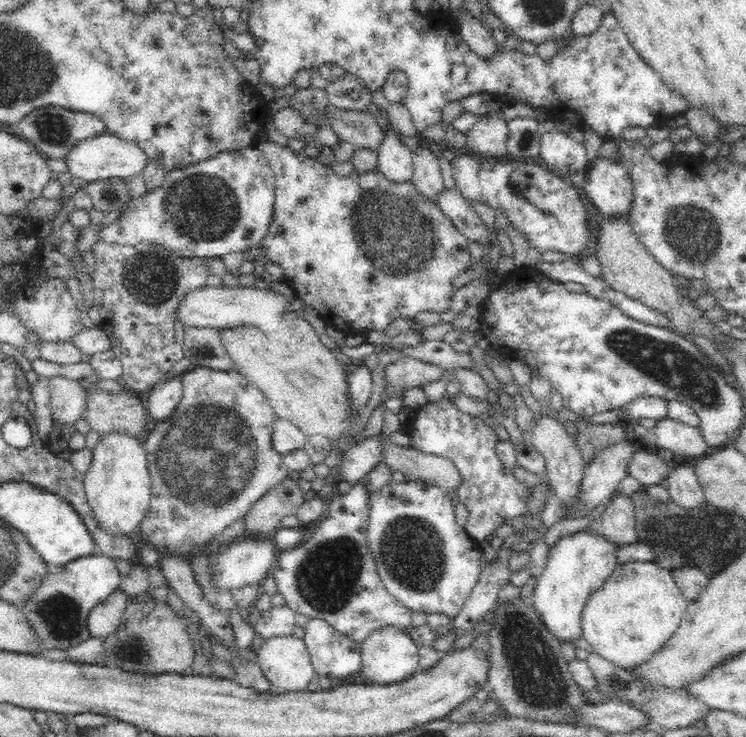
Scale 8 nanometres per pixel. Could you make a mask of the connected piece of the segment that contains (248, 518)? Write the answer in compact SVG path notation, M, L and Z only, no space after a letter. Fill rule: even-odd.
M284 477L274 486L271 486L260 500L252 504L250 510L244 515L245 532L247 534L273 532L280 527L284 516L296 515L297 510L308 500L308 492L302 490L293 478Z

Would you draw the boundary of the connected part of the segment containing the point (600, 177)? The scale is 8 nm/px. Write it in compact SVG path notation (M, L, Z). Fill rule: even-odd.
M599 158L590 163L583 189L605 218L628 219L634 208L634 183L621 164Z

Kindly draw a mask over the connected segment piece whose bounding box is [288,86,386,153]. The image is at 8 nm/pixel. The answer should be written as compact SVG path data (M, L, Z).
M298 88L295 94L288 97L288 108L291 108L305 122L316 124L317 127L324 126L332 130L340 141L348 142L356 150L367 150L378 153L382 144L386 142L386 130L376 122L376 118L369 112L356 112L338 108L330 102L328 93L325 90L308 88Z

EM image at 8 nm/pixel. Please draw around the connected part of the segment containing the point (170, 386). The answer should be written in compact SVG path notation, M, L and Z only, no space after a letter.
M176 376L154 386L148 394L148 402L145 405L154 422L161 424L170 420L170 416L179 408L182 398L183 384L180 376Z

